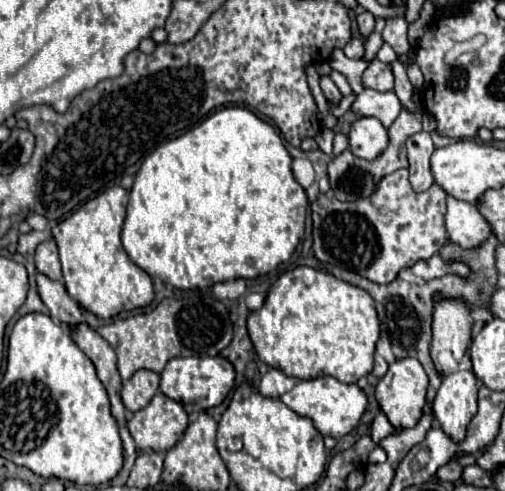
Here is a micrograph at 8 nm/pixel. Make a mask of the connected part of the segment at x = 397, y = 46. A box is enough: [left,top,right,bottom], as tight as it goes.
[381,17,411,63]

